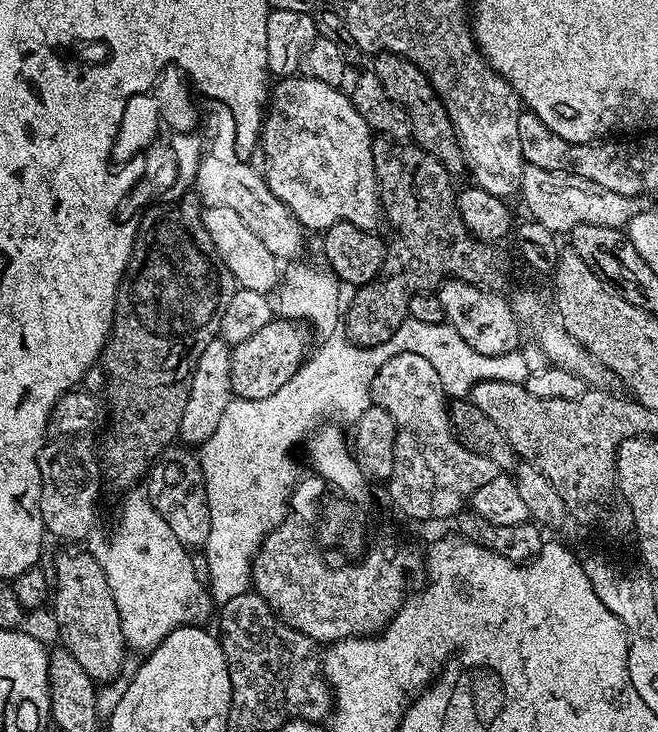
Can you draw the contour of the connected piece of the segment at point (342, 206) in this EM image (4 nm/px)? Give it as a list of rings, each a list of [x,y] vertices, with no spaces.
[[[297,74],[275,81],[266,108],[264,126],[260,130],[259,151],[264,152],[262,175],[268,181],[273,197],[292,211],[300,227],[323,230],[345,220],[367,232],[382,224],[380,185],[376,183],[372,142],[374,133],[358,114],[347,91],[326,86],[314,78]]]

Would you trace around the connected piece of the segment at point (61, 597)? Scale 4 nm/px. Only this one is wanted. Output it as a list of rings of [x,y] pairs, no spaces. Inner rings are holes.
[[[64,552],[56,560],[56,576],[54,572],[54,604],[56,600],[56,624],[60,627],[60,636],[70,654],[78,658],[78,663],[94,682],[109,682],[117,679],[124,668],[124,652],[126,645],[122,634],[122,622],[118,614],[118,606],[114,602],[114,594],[106,582],[106,574],[100,563],[92,557],[91,552]]]

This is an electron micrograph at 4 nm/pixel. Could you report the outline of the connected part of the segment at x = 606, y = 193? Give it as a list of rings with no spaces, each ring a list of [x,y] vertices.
[[[531,166],[525,167],[520,176],[519,195],[524,196],[524,204],[528,207],[527,215],[546,226],[546,230],[557,234],[571,233],[573,228],[583,224],[623,229],[642,207],[639,199],[626,194],[614,194],[614,190],[606,190],[589,180]]]

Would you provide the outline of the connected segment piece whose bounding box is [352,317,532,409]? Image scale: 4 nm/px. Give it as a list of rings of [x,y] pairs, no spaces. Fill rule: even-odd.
[[[408,317],[400,324],[398,330],[386,342],[376,347],[364,348],[352,343],[352,352],[356,352],[356,360],[352,360],[352,380],[364,380],[360,388],[364,388],[364,407],[373,405],[372,384],[378,370],[382,368],[396,354],[414,353],[425,358],[433,366],[442,382],[445,395],[452,398],[465,397],[478,381],[506,381],[515,384],[527,383],[532,369],[531,362],[516,349],[500,355],[484,355],[478,353],[466,340],[445,322],[442,324],[418,322],[417,319]]]

